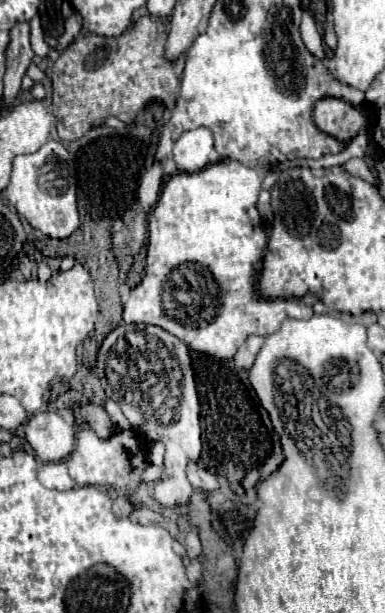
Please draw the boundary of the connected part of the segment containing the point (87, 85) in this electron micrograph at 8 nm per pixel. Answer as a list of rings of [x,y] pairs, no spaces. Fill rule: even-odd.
[[[143,16],[135,20],[119,38],[79,34],[53,64],[53,114],[61,140],[77,140],[91,126],[107,116],[133,122],[137,112],[151,100],[167,100],[173,110],[179,94],[179,78],[173,62],[165,58],[167,26],[161,20]],[[69,72],[73,80],[83,80],[83,88],[69,90]]]

